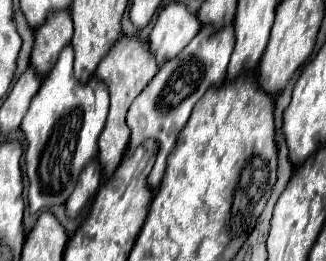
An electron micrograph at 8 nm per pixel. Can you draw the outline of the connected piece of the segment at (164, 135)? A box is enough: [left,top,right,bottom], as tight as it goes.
[127,26,235,190]

